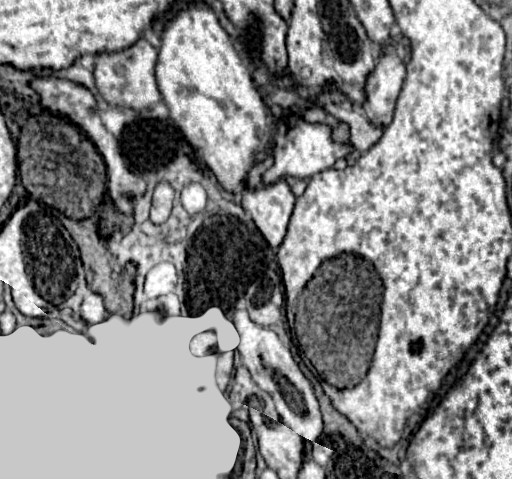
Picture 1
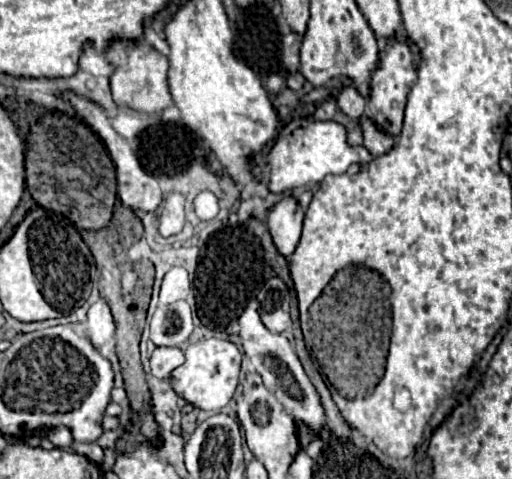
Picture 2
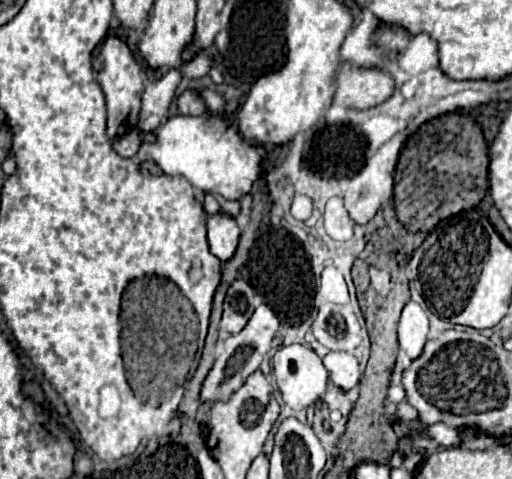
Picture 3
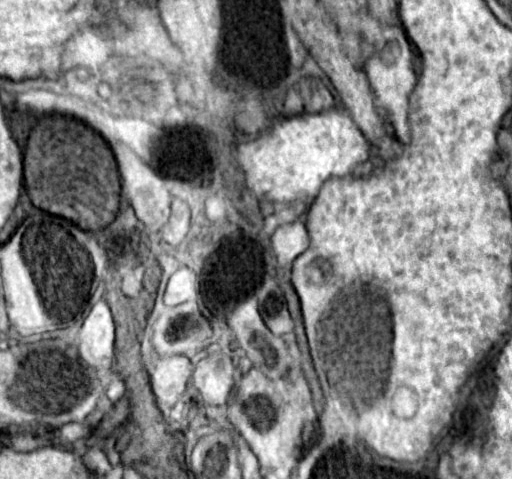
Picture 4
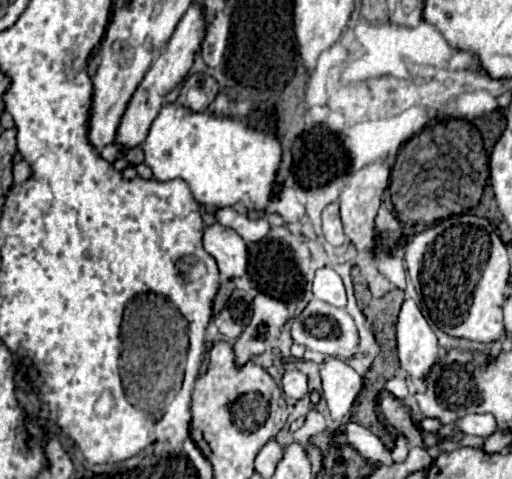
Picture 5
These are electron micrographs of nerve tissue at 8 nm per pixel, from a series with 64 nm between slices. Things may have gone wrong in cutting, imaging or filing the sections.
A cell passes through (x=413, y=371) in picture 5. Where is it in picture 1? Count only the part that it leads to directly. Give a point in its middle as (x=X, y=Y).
(x=93, y=308)

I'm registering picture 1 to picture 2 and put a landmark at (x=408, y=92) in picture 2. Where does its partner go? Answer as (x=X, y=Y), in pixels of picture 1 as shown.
(x=398, y=87)

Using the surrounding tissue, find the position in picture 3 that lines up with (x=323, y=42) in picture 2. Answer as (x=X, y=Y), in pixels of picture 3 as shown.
(x=188, y=42)

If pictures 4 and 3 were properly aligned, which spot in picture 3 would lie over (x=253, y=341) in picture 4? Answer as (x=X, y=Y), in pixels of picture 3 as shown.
(x=258, y=341)

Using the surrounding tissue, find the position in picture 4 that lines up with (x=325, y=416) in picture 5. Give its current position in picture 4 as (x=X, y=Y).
(x=186, y=416)

